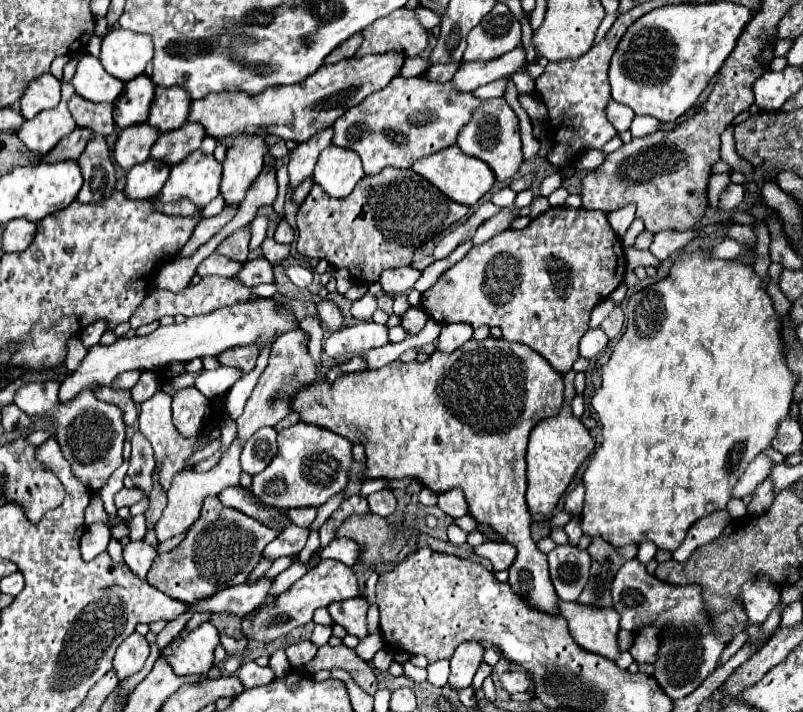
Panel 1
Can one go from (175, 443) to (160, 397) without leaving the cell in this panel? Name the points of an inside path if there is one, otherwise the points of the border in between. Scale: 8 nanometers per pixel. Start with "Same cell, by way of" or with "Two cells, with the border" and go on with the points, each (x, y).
Same cell, by way of (162, 421)

